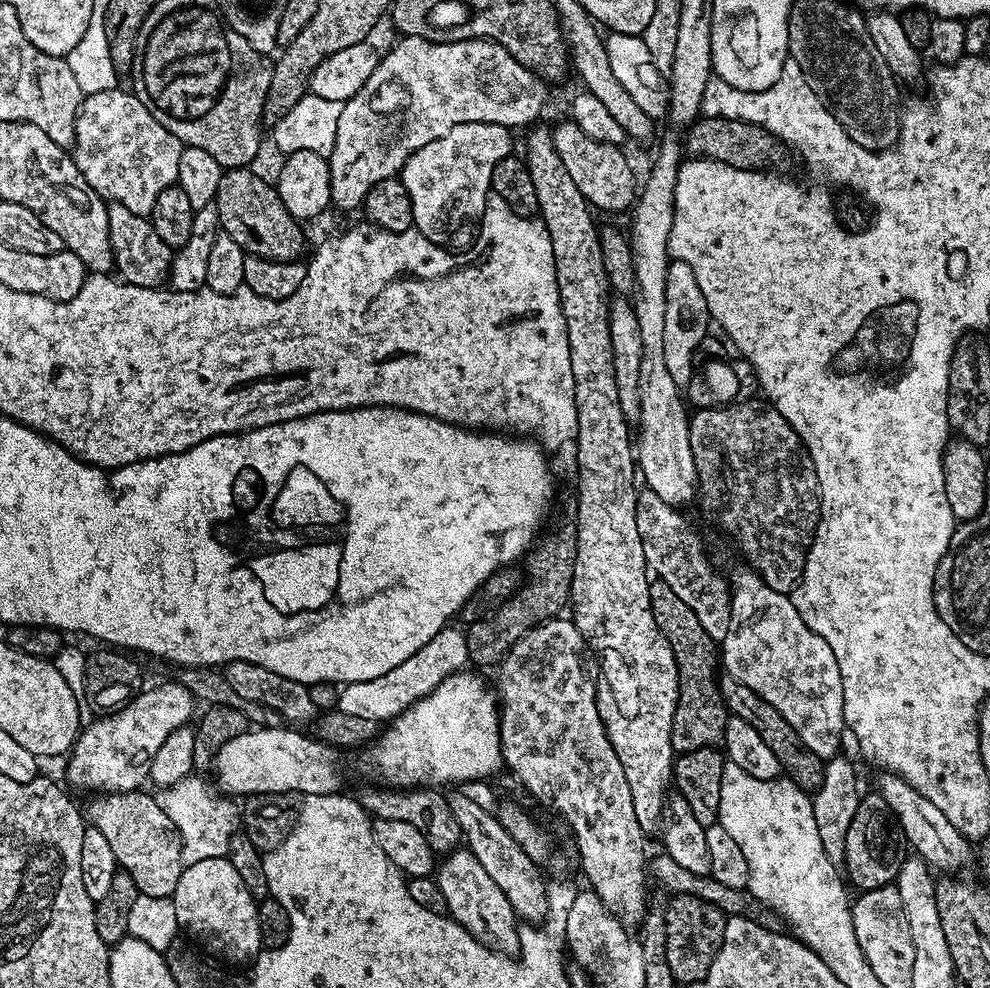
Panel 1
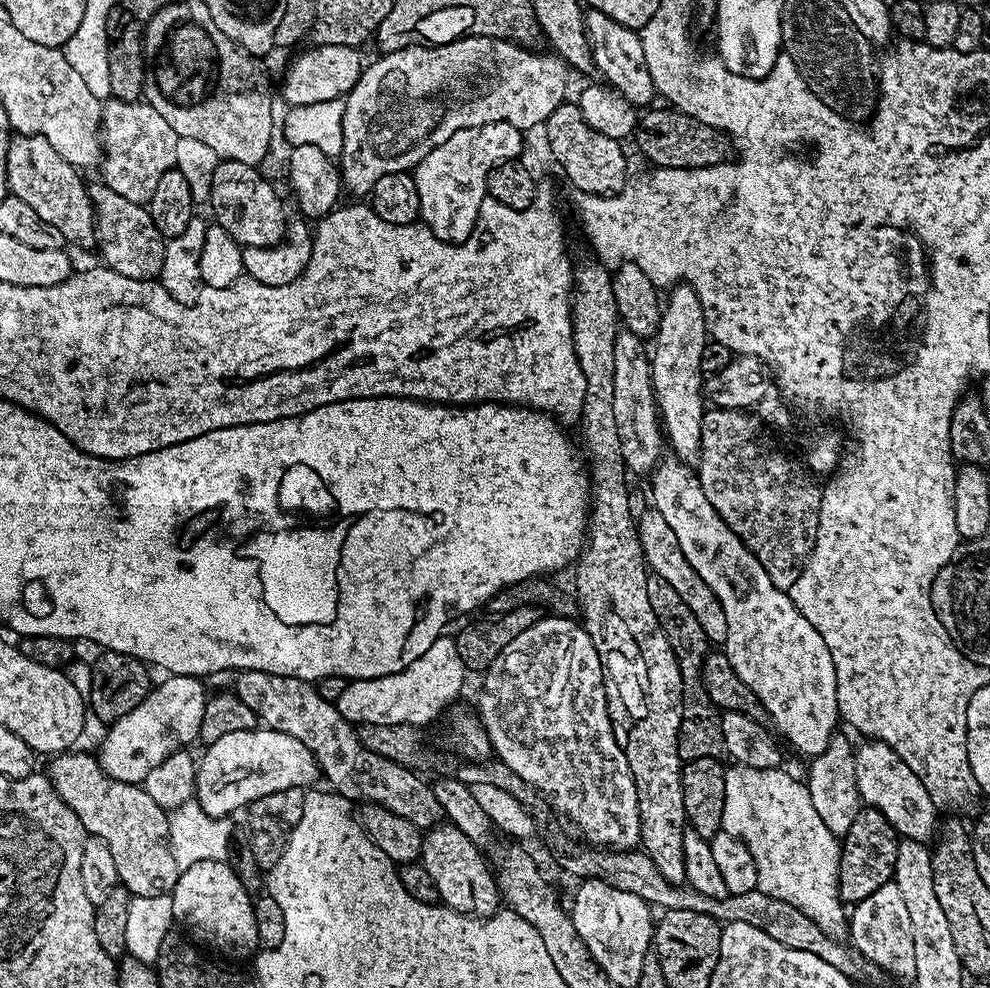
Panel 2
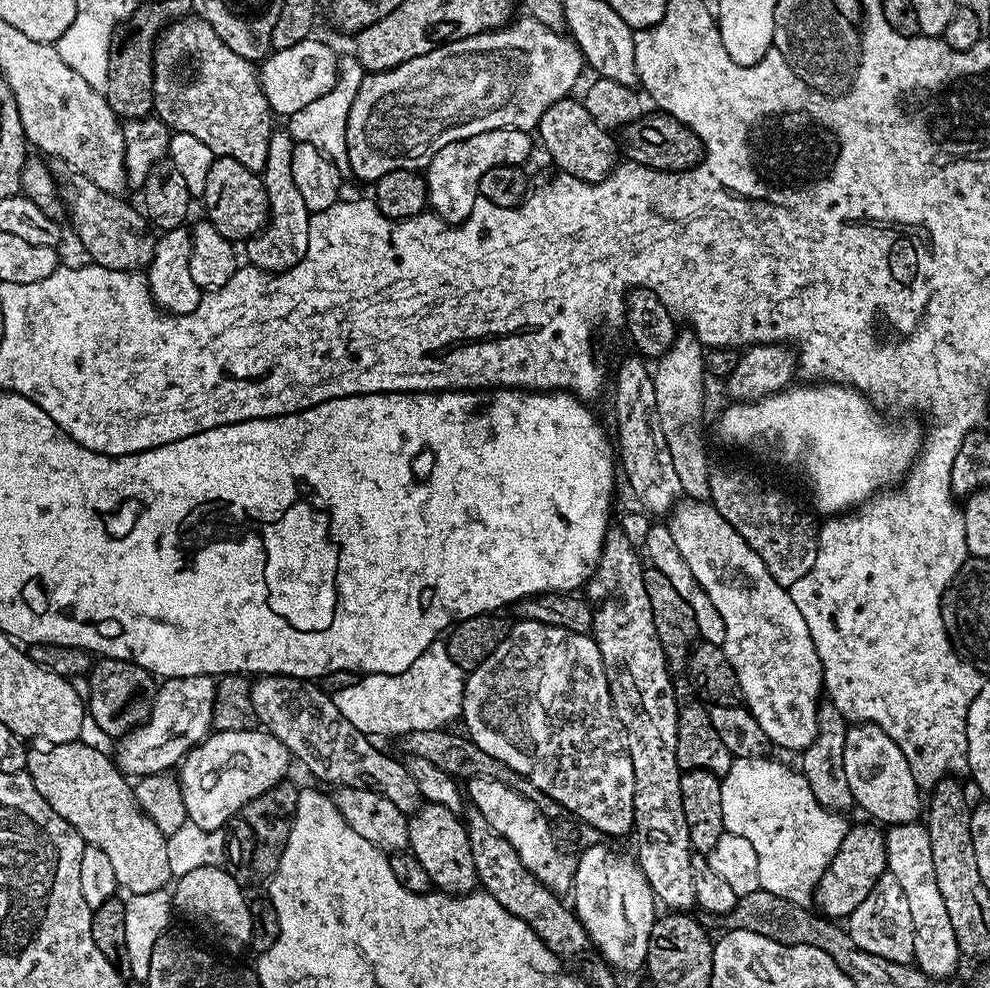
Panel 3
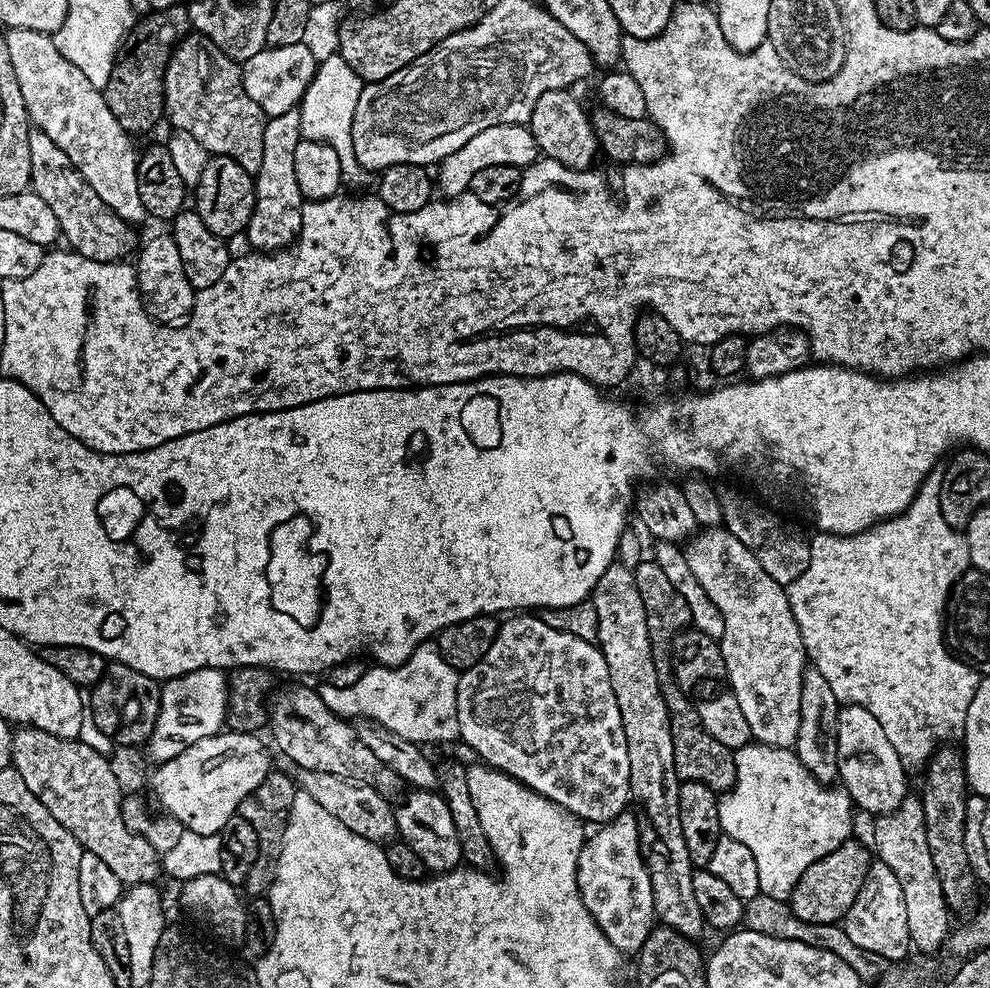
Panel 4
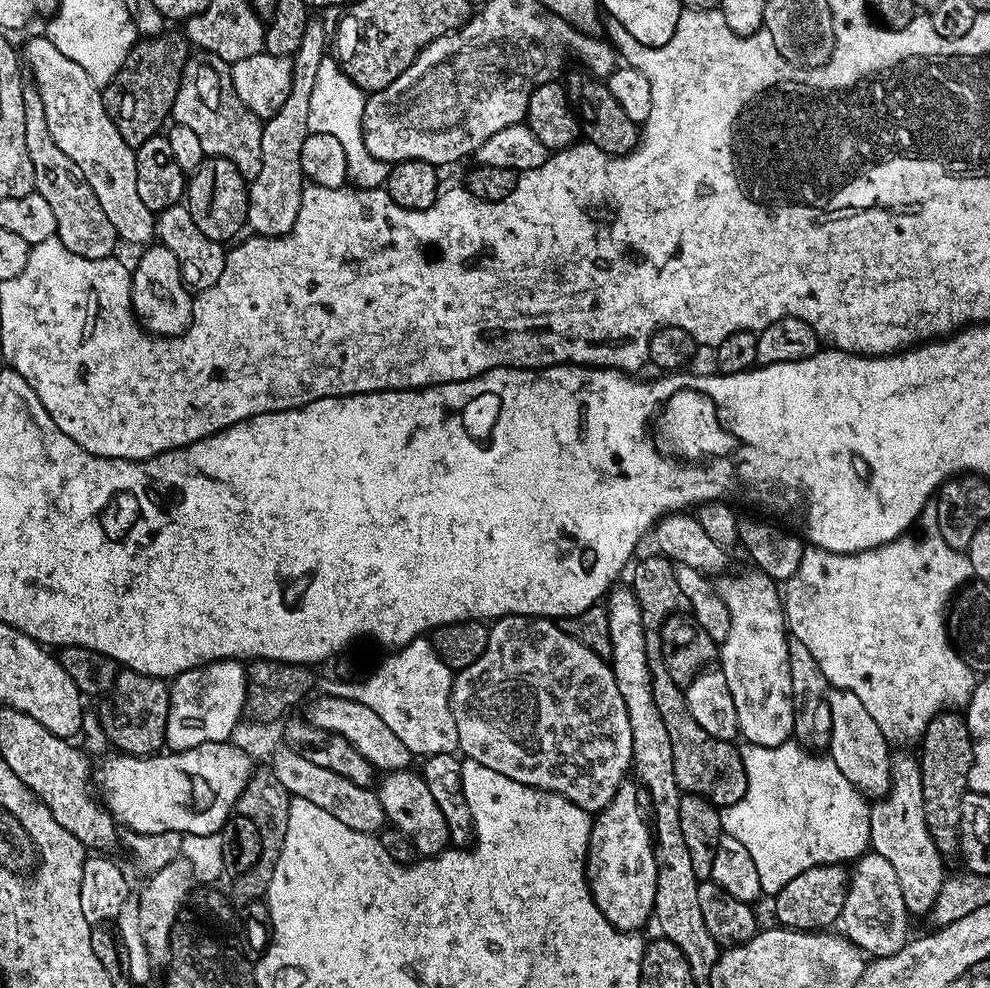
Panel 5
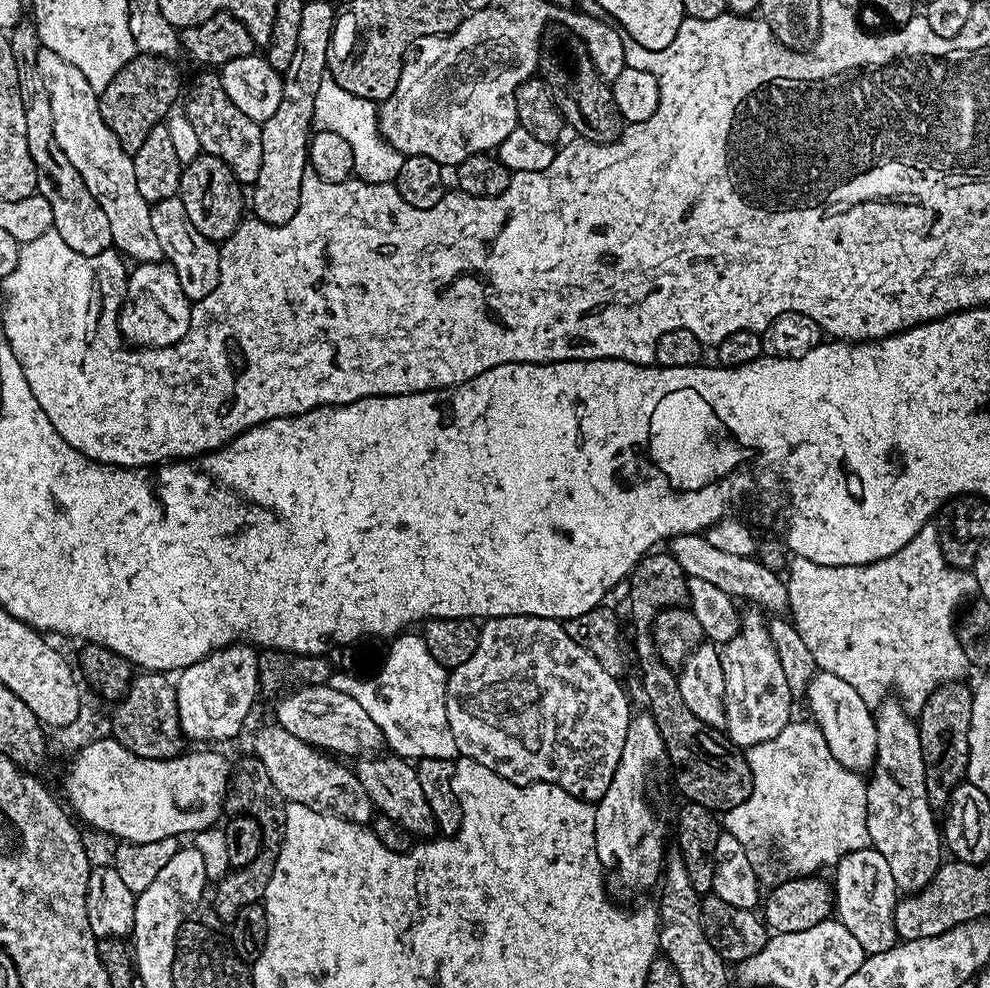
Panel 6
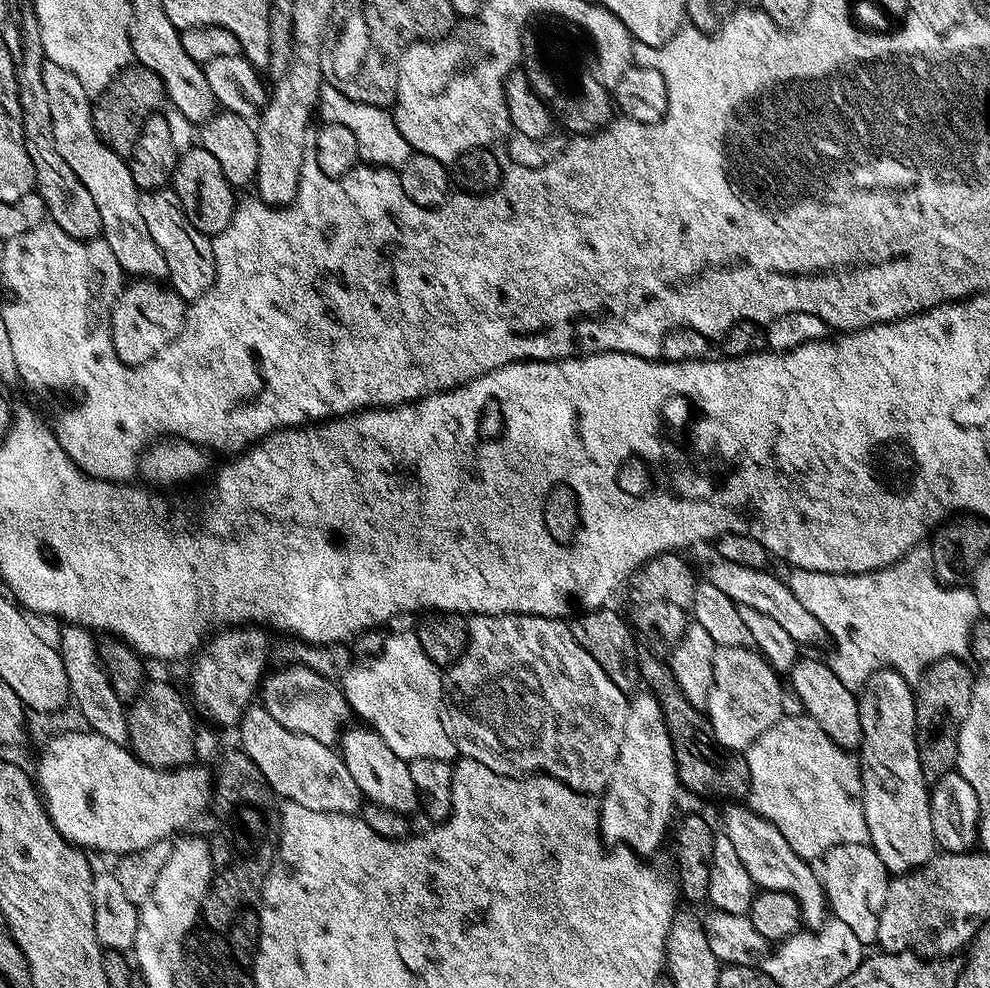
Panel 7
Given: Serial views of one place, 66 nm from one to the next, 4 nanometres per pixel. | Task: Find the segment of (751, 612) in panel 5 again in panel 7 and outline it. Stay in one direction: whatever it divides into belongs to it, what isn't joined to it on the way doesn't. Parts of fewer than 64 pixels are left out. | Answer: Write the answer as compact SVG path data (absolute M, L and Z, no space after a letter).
M717 647L714 654L714 686L710 690L706 715L722 746L747 750L785 715L784 688L779 679L781 677L776 669L751 647Z

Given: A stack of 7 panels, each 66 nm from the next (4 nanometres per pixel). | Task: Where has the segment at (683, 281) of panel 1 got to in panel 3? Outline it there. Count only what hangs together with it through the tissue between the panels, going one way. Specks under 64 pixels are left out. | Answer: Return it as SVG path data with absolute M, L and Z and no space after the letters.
M681 331L670 348L655 361L652 372L654 398L662 434L666 434L666 446L670 446L670 458L674 458L674 470L678 474L681 493L687 499L708 502L712 498L712 478L708 456L700 442L700 419L704 416L706 348L696 337L695 331L687 331Z

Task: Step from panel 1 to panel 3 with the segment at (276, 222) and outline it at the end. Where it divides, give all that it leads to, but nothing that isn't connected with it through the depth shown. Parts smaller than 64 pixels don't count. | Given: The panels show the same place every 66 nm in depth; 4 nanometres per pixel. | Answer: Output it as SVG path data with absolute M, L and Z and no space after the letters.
M216 156L210 166L210 172L206 174L206 186L202 197L204 203L203 215L212 223L214 230L233 242L243 242L249 236L256 235L265 224L268 223L268 199L264 190L264 181L257 173L252 172L242 162L238 162L229 156Z

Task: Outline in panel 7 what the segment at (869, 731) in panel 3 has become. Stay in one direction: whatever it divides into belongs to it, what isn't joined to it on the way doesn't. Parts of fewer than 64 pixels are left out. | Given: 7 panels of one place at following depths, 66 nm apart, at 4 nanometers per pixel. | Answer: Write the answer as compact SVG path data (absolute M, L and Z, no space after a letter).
M797 659L796 665L790 673L792 688L800 699L803 711L837 744L839 748L856 750L860 747L862 738L862 722L860 721L860 702L857 693L847 688L840 681L838 674L834 674L831 663L820 660Z

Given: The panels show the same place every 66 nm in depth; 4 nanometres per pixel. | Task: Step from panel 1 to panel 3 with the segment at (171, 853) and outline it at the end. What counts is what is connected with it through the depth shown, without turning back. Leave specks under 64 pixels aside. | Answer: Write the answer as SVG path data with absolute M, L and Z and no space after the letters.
M71 740L65 744L48 744L40 746L40 749L28 753L28 777L34 782L38 794L50 802L50 806L78 834L84 839L85 845L102 850L114 869L114 878L125 893L137 896L138 894L150 894L151 892L162 892L169 887L173 874L170 868L170 840L155 822L140 808L133 792L133 785L129 777L118 767L117 761L112 760L100 748L92 744L84 744L80 740Z

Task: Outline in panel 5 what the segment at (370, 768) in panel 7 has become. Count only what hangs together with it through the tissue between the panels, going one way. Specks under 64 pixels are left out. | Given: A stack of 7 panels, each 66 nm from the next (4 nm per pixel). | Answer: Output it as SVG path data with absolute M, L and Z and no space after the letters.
M415 770L387 772L379 777L380 788L378 795L382 804L382 810L387 816L387 823L393 828L402 830L410 842L414 842L417 853L421 857L428 858L433 854L439 854L449 847L450 833L446 814L434 802L430 794L430 786L426 786L423 775Z

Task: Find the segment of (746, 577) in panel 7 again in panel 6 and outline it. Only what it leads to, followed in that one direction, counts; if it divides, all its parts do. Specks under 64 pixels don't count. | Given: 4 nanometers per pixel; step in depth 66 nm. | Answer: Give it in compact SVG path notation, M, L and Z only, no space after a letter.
M704 534L672 537L670 554L678 562L678 566L682 566L687 576L702 578L702 582L710 582L712 589L717 593L724 592L720 594L725 597L735 598L737 601L753 600L757 604L753 605L765 613L788 612L787 583L777 569L767 568L759 559L750 556L737 558L734 554L726 554L723 550L714 550L714 546L710 546L707 535Z

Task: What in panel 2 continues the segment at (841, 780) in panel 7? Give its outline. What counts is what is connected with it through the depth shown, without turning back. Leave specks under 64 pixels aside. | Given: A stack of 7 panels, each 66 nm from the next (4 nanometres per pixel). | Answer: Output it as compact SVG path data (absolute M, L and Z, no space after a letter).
M737 763L731 767L724 774L726 806L722 810L723 831L738 838L750 850L754 866L758 866L757 889L773 898L790 902L828 936L843 937L846 932L846 908L838 889L841 841L828 829L826 822L822 822L818 810L814 810L814 802L806 791L805 781L795 780L790 773L784 772L783 767L751 768Z

